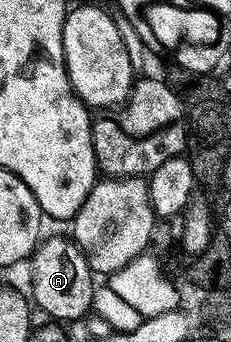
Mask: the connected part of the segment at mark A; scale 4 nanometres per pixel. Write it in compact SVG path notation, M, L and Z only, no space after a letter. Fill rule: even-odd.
M59 235L53 236L52 239L44 238L31 256L29 266L31 266L30 298L38 310L40 307L51 318L48 320L86 320L92 314L91 302L97 283L96 280L91 280L93 278L91 266L87 264L82 249L74 241L70 238L62 239Z

